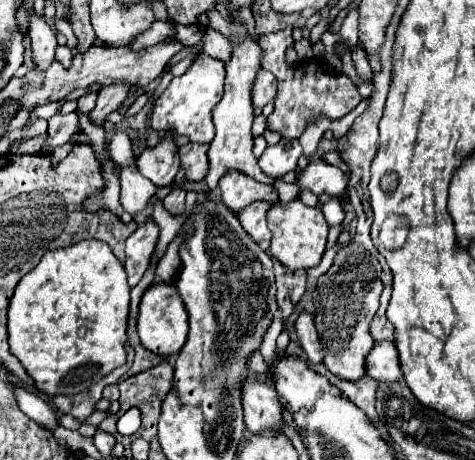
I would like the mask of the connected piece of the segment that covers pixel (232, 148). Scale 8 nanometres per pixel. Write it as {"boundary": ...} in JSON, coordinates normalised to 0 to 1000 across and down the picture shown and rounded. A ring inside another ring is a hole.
{"boundary":[[[520,74],[520,83],[507,83],[507,91],[499,91],[495,83],[482,83],[486,96],[486,126],[474,135],[474,152],[478,152],[478,170],[474,170],[474,204],[465,213],[465,222],[448,235],[448,270],[453,270],[453,300],[440,317],[440,378],[432,387],[440,409],[457,409],[461,387],[478,374],[478,370],[507,370],[512,378],[524,378],[528,387],[558,396],[558,400],[575,402],[577,389],[566,387],[545,361],[541,361],[541,343],[533,339],[528,322],[533,322],[533,291],[528,291],[528,265],[533,265],[533,226],[528,226],[528,191],[533,178],[541,170],[541,157],[549,152],[549,126],[558,122],[554,109],[545,104],[541,83],[533,83],[528,74]]]}

